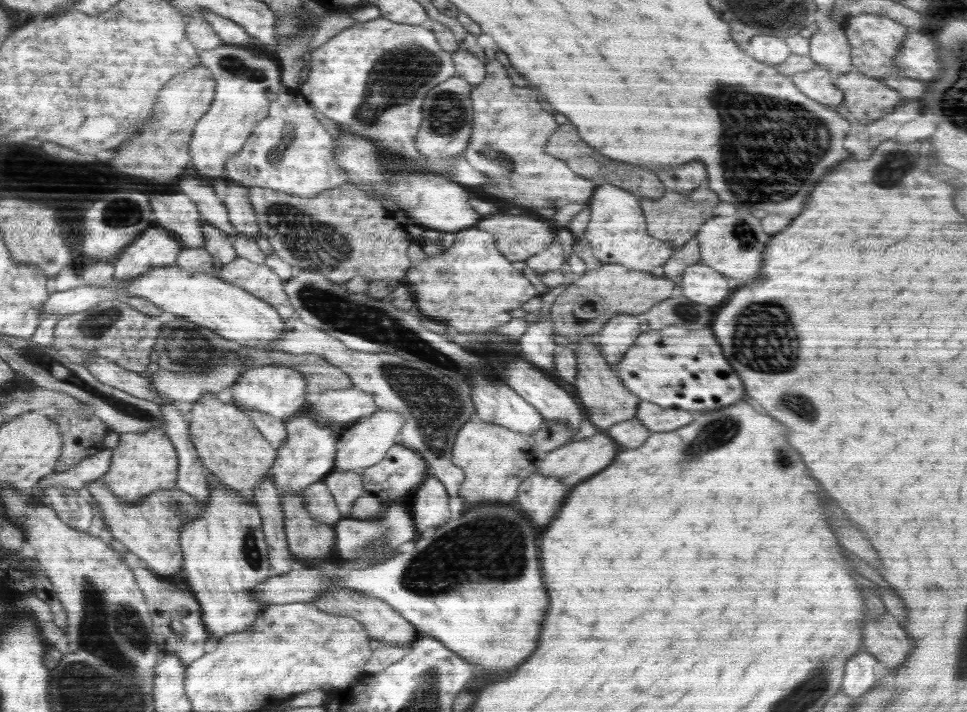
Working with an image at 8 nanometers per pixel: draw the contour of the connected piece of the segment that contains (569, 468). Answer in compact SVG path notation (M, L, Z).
M597 432L590 438L572 440L542 455L537 470L542 476L556 476L566 489L570 490L582 480L586 480L588 476L606 468L616 457L617 448L617 444L606 433Z

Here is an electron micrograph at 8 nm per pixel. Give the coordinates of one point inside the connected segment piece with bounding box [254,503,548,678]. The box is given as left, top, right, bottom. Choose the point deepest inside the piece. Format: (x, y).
(448, 587)

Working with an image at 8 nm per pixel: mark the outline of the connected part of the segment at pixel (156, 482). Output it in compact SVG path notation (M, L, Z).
M163 430L148 432L119 433L118 446L112 452L111 466L101 479L108 488L123 502L137 504L156 490L172 490L177 488L179 460L170 437Z

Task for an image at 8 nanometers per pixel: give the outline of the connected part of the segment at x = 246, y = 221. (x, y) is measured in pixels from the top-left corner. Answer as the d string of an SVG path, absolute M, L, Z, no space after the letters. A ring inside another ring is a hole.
M227 181L224 204L232 226L239 233L255 238L259 232L259 226L254 208L252 208L252 204L248 200L248 188L241 185L230 185Z

